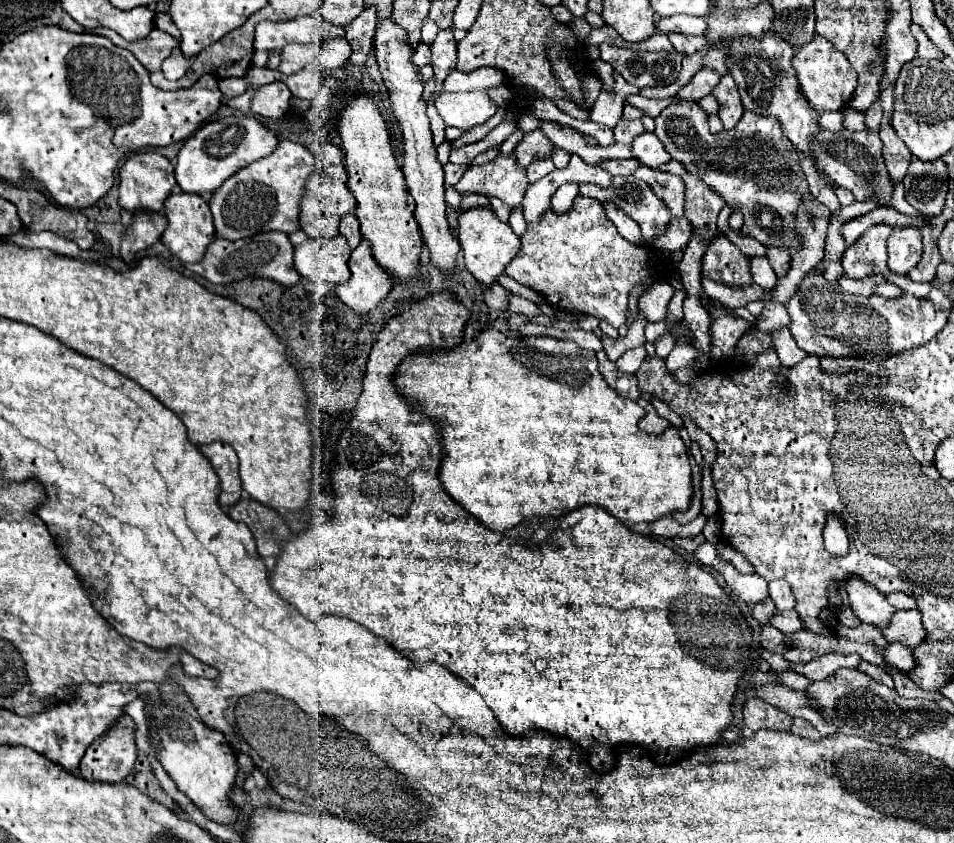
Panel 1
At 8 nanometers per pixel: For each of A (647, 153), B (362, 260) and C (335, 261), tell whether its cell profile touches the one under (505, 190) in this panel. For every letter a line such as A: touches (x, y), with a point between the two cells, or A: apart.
A: apart
B: apart
C: apart

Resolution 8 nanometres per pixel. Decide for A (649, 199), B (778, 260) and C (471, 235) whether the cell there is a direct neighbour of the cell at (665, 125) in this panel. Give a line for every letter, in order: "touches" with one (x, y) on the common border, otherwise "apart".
A: apart
B: touches (777, 247)
C: apart

